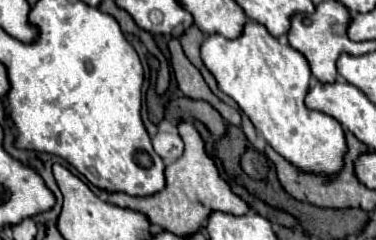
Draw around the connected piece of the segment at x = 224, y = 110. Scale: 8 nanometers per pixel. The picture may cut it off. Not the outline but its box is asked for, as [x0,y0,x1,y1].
[168,38,240,126]

